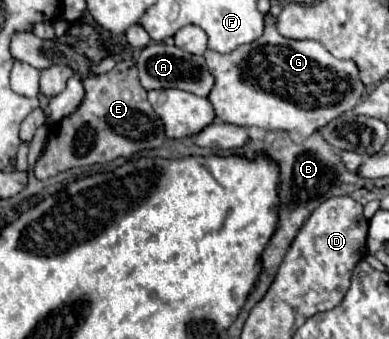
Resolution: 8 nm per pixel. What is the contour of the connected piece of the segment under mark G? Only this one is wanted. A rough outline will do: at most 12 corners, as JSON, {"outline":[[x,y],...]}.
{"outline":[[274,20],[206,50],[216,116],[310,136],[364,94],[354,62]]}

